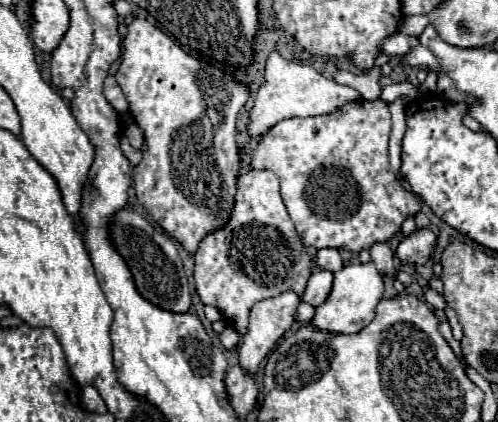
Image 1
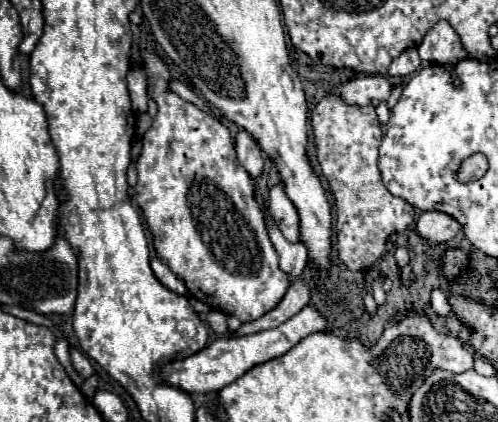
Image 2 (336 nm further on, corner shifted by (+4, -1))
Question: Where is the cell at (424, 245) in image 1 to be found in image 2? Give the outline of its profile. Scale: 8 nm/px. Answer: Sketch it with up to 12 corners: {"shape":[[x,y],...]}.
{"shape":[[424,211],[416,231],[428,243],[446,243],[460,223],[442,211]]}

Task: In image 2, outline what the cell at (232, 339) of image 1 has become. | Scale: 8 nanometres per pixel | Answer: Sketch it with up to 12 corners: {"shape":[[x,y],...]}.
{"shape":[[208,311],[206,321],[218,335],[228,333],[226,313]]}

